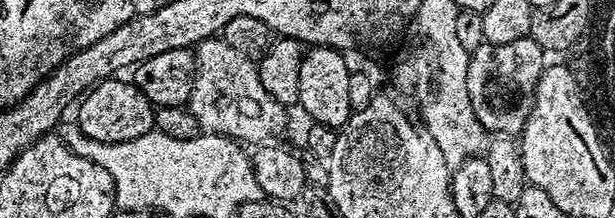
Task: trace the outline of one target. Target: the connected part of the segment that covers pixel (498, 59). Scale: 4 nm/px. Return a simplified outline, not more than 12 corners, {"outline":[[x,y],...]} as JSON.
{"outline":[[534,38],[470,51],[468,100],[490,134],[521,135],[544,69]]}

